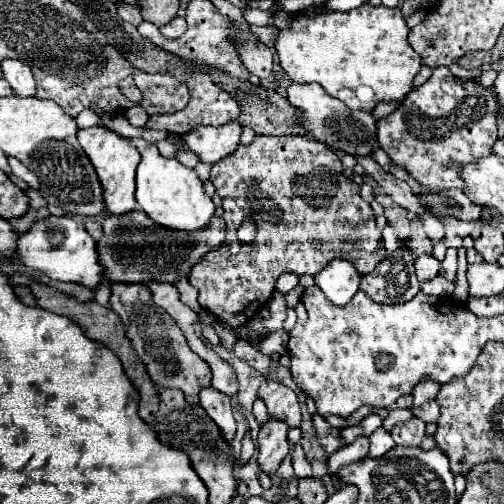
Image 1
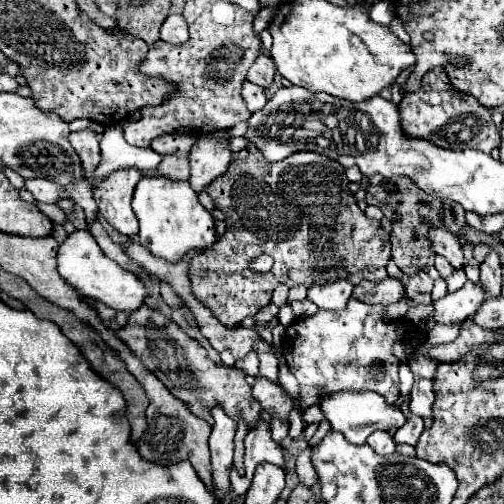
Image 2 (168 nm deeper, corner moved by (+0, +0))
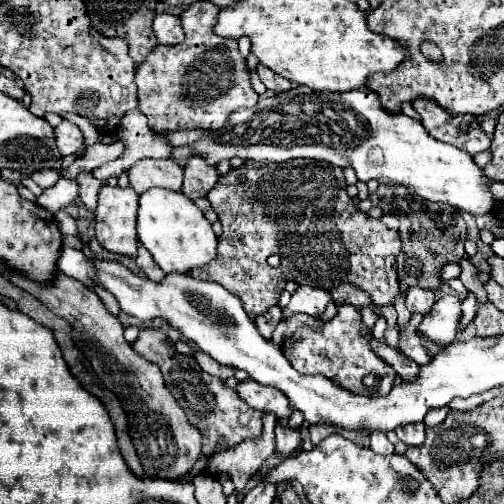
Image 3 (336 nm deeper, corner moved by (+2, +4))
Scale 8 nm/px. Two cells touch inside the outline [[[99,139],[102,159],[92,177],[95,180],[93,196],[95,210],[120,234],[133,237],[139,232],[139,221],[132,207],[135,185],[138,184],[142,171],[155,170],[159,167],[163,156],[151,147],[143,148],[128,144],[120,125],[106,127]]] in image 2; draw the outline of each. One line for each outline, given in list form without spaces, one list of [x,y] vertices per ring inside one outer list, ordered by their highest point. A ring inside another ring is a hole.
[[[120,125],[106,127],[99,139],[102,159],[92,177],[95,182],[101,181],[113,171],[125,168],[155,170],[163,161],[163,156],[151,147],[143,148],[128,144]]]
[[[125,168],[95,182],[95,210],[125,237],[138,235],[139,221],[132,207],[132,195],[142,171]]]

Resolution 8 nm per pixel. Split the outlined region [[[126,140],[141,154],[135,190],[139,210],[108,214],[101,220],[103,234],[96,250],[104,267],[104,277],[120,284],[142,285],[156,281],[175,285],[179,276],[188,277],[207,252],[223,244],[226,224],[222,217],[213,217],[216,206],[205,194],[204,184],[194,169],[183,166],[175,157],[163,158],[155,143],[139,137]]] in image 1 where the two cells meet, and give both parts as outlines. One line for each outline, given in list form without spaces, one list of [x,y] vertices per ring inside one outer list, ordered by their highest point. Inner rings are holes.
[[[126,138],[141,154],[137,168],[137,190],[135,200],[138,209],[147,214],[149,219],[162,228],[169,230],[194,231],[203,229],[210,223],[215,212],[215,204],[205,194],[203,182],[194,169],[189,169],[175,157],[163,158],[158,145],[143,138]]]
[[[133,211],[127,214],[108,214],[101,220],[103,234],[97,241],[96,250],[100,258],[100,265],[104,267],[104,277],[113,283],[120,284],[146,284],[147,281],[165,282],[174,284],[179,276],[191,273],[193,266],[199,262],[211,250],[219,248],[226,238],[226,224],[222,217],[212,217],[210,223],[203,229],[194,231],[169,230],[155,224],[143,211]]]

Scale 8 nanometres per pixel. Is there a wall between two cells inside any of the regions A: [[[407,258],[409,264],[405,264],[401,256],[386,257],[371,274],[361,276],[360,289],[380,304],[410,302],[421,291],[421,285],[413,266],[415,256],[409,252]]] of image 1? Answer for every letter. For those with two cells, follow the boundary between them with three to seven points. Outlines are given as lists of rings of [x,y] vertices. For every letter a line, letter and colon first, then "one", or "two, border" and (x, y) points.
A: one

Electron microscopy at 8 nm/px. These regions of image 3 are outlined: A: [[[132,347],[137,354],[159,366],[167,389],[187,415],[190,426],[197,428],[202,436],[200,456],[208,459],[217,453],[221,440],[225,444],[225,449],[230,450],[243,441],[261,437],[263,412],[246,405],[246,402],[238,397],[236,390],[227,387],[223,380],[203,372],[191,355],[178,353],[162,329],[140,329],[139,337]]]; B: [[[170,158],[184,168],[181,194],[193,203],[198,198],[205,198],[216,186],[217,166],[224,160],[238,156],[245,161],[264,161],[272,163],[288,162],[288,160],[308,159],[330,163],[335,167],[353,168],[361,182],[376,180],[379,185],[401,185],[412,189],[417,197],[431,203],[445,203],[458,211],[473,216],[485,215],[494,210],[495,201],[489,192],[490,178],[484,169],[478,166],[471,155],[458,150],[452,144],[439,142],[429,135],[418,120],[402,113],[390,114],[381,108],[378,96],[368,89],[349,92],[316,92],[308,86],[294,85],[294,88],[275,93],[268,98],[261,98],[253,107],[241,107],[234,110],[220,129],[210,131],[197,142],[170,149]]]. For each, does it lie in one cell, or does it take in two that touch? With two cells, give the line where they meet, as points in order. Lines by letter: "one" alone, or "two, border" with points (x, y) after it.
A: one
B: two, border (216, 167), (208, 165), (199, 156), (192, 156), (186, 162), (184, 169)

